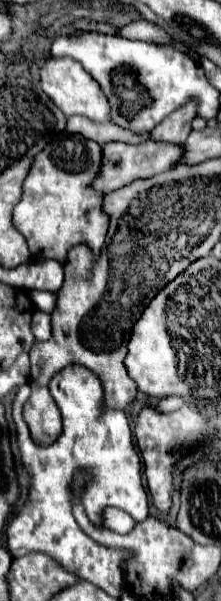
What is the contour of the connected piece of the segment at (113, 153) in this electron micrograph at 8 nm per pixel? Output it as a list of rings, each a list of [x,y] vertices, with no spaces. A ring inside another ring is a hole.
[[[120,141],[106,143],[102,147],[102,165],[96,179],[92,181],[92,189],[100,193],[112,193],[116,189],[126,187],[128,183],[136,179],[150,179],[158,173],[164,173],[176,163],[176,157],[180,157],[180,149],[182,149],[180,145],[162,145],[154,141],[142,141],[138,145],[120,143]]]

